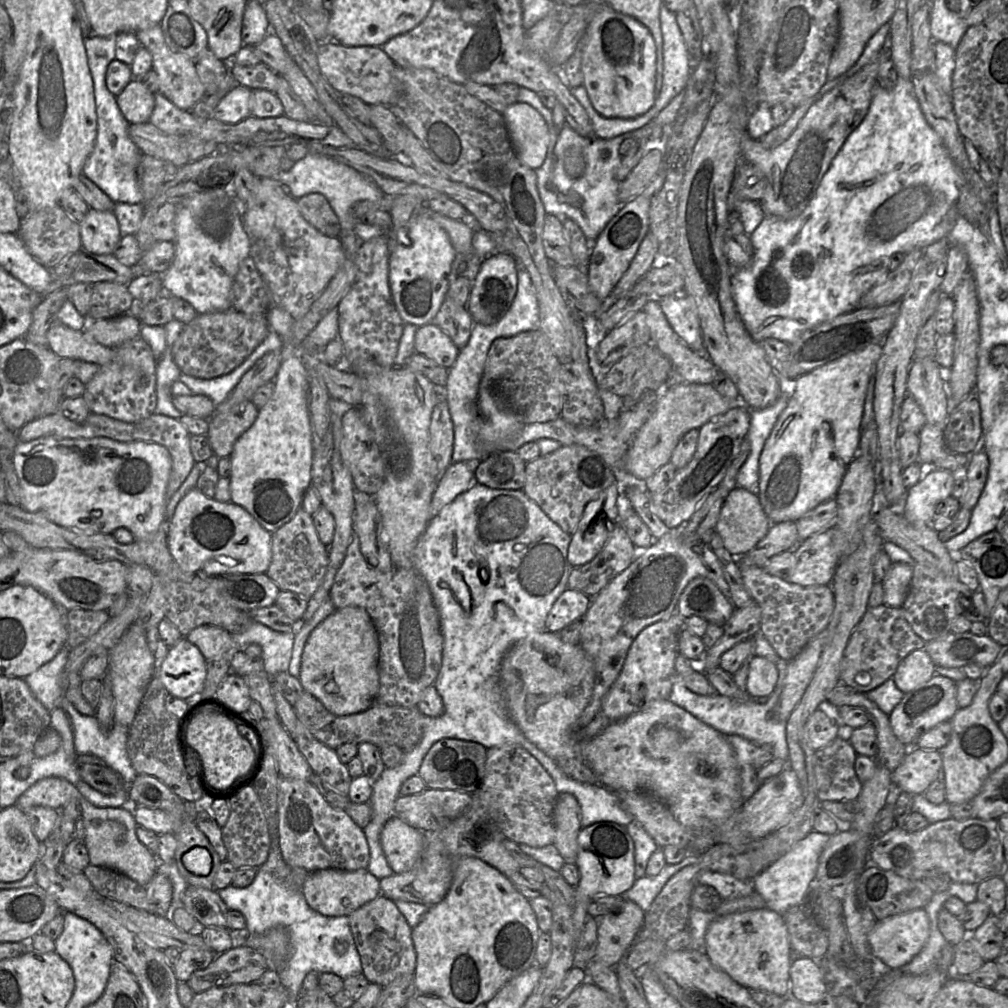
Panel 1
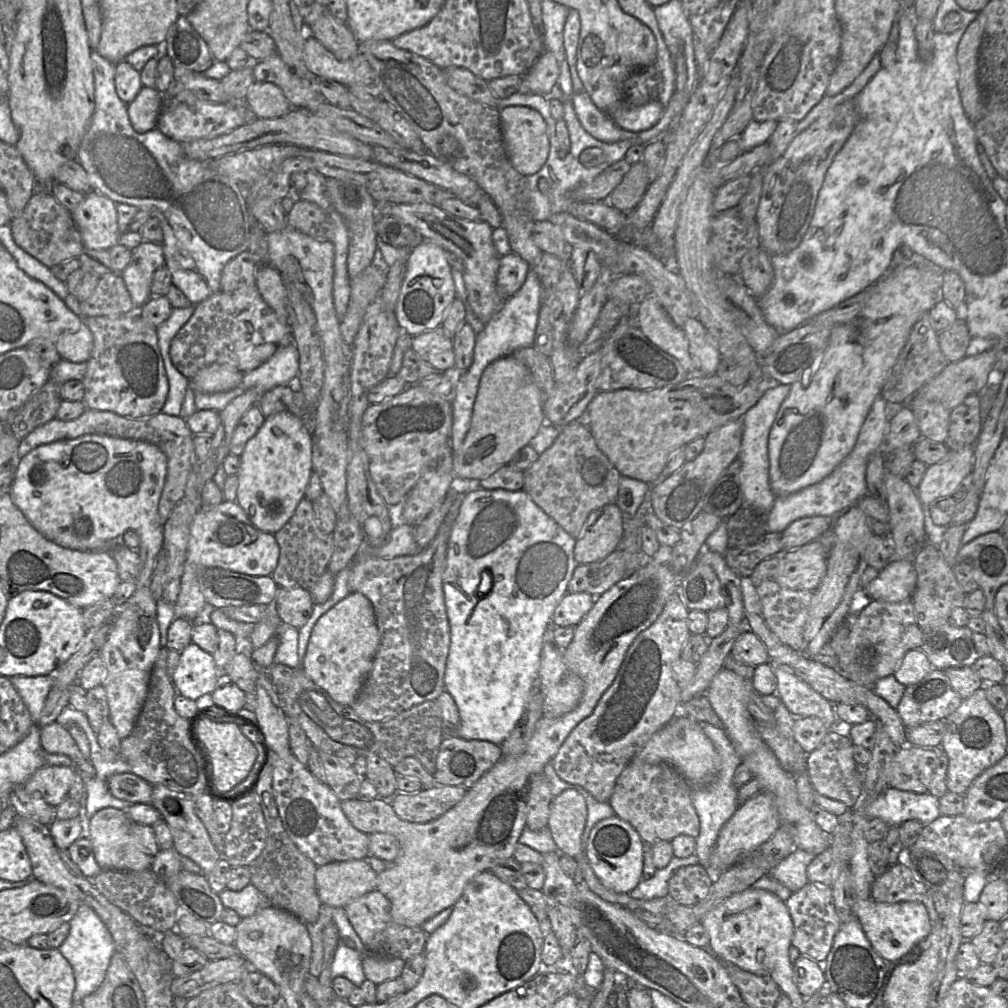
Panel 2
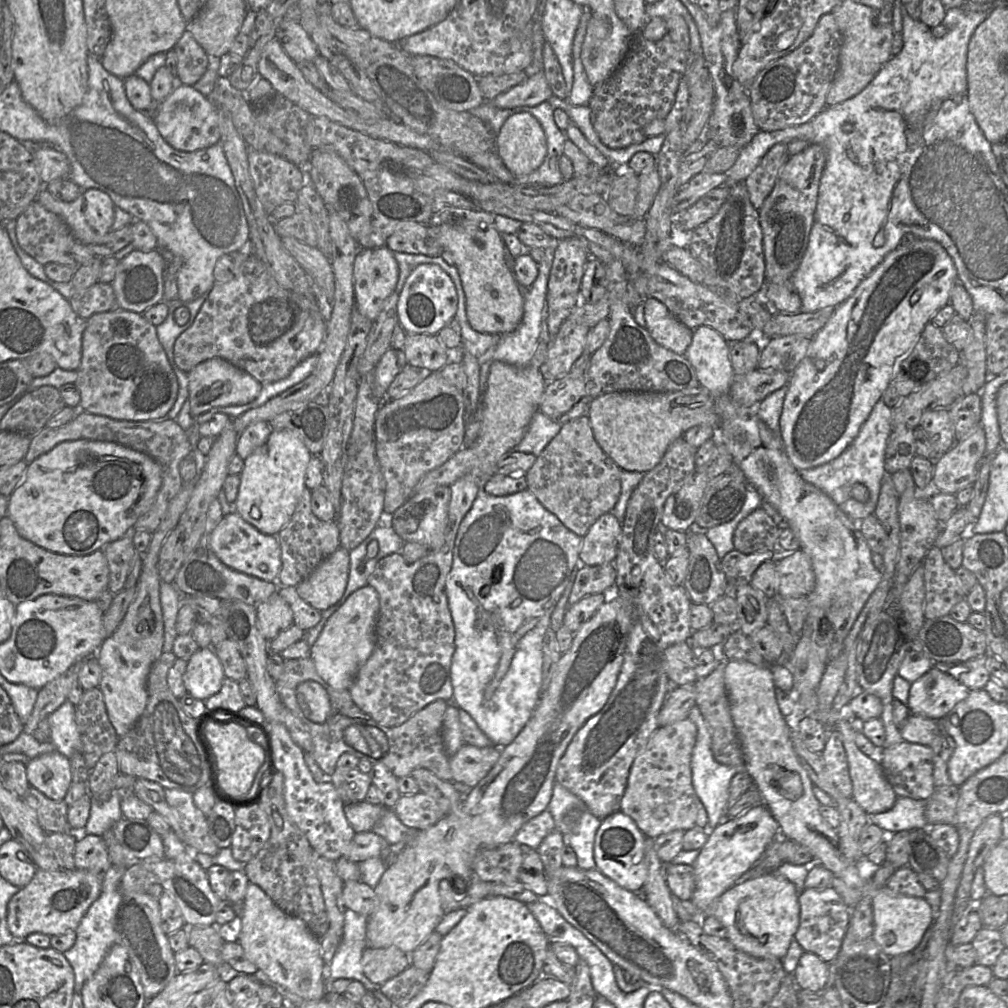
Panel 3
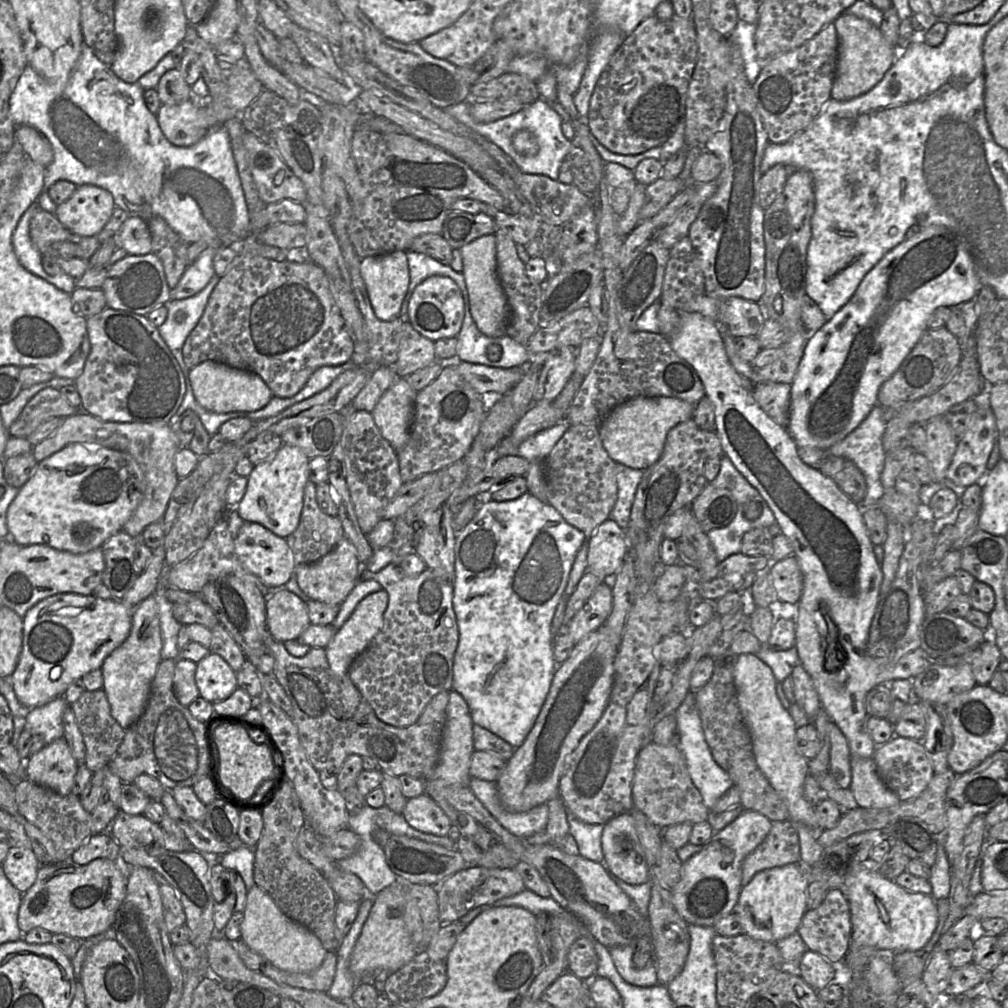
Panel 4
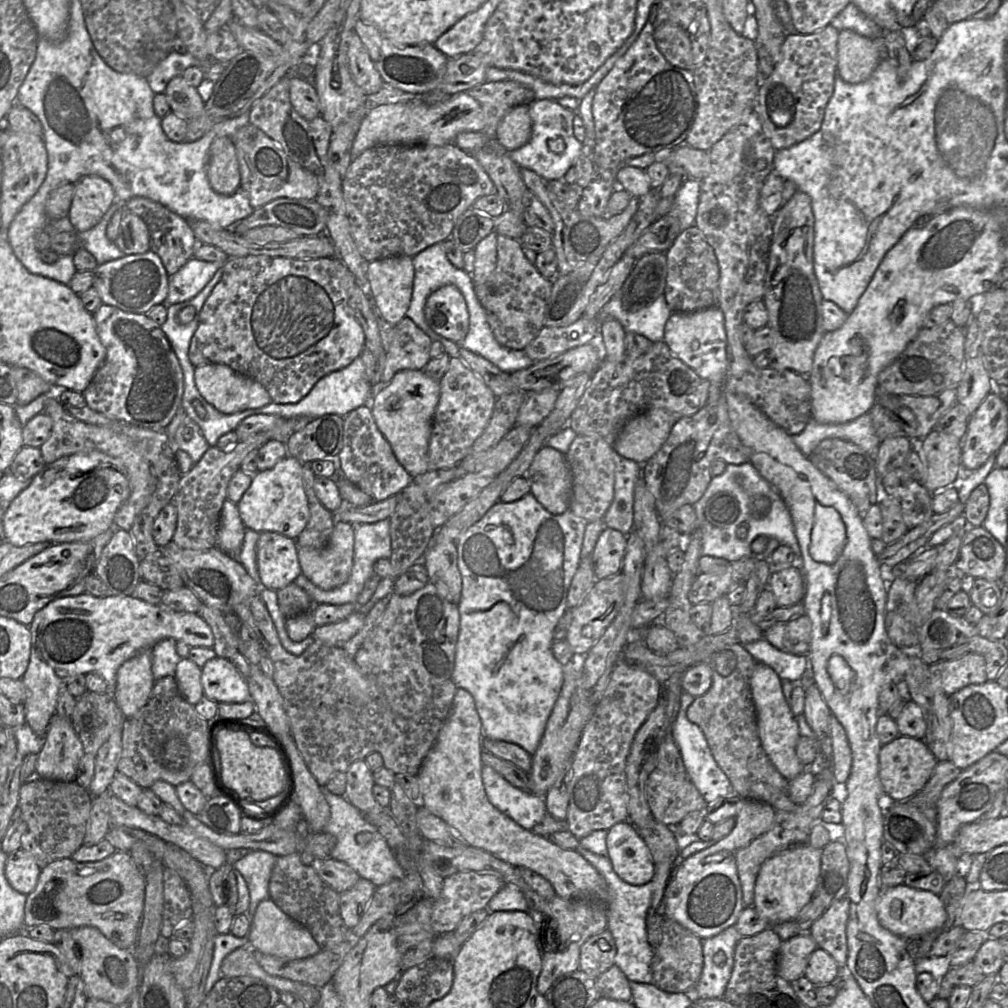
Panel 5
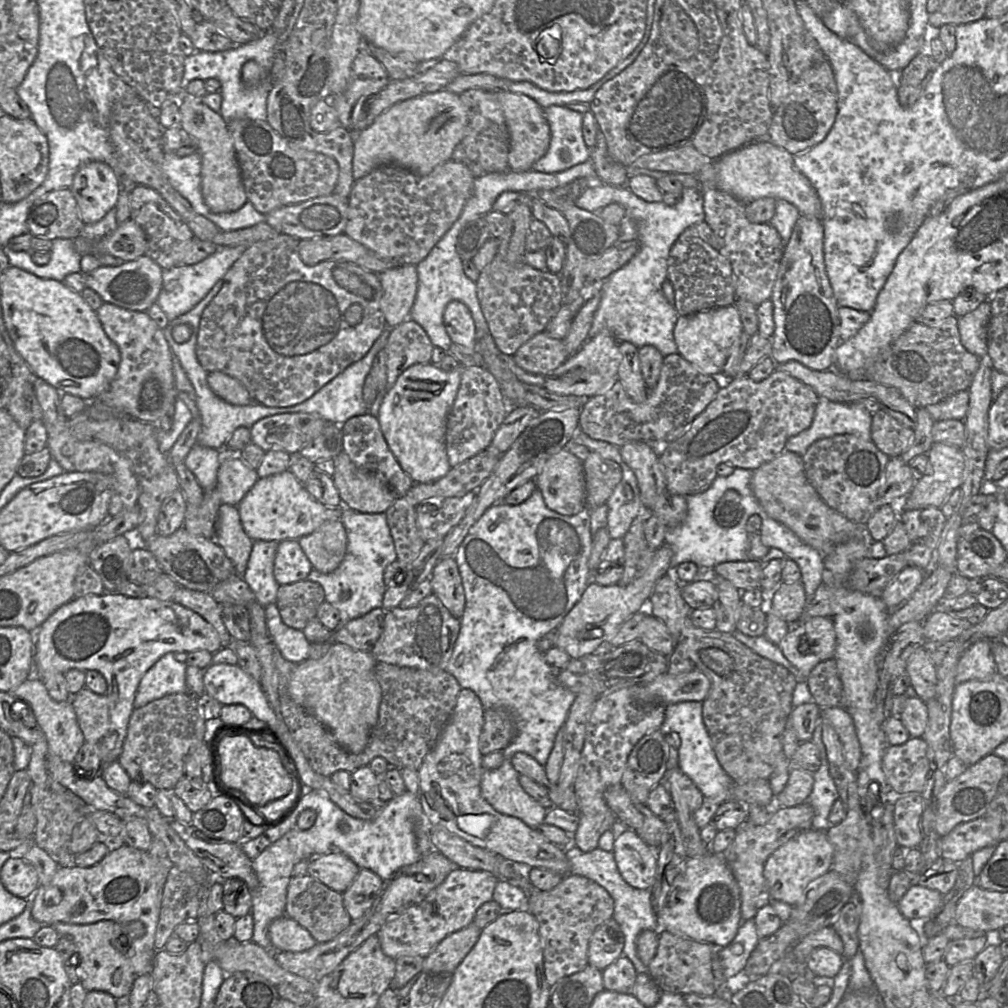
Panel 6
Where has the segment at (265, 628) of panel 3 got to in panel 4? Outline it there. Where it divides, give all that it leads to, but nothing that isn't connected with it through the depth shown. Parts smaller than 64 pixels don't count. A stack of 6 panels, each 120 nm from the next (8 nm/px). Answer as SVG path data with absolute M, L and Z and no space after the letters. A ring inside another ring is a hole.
M276 589L265 607L267 629L279 642L297 640L311 624L306 603L290 591Z

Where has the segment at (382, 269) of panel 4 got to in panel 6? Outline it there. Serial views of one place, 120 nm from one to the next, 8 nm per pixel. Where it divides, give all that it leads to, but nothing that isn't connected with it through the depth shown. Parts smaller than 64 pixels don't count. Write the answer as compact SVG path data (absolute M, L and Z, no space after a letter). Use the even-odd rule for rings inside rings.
M393 265L378 275L383 294L381 311L388 327L394 328L409 318L417 293L415 265Z

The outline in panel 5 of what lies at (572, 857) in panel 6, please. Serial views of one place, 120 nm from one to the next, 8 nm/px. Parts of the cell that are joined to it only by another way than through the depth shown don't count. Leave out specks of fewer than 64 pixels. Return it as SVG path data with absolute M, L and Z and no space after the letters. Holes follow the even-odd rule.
M578 846L575 850L596 868L608 884L607 929L612 933L617 947L615 965L624 972L629 981L652 984L651 965L654 949L647 939L646 918L652 901L653 880L644 885L631 885L619 877L607 856L595 854L581 846Z

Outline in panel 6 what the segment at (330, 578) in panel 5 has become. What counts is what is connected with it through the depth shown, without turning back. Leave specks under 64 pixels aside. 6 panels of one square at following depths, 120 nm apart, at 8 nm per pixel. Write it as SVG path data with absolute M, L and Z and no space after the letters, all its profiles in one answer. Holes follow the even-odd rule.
M340 520L326 521L298 541L313 569L324 574L337 569L346 554L347 533Z

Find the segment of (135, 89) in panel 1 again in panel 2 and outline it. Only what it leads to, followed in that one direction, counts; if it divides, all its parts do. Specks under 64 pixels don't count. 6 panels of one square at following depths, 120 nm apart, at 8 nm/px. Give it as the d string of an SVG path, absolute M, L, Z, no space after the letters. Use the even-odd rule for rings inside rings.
M143 86L135 99L127 104L127 113L133 128L140 133L157 128L163 94L156 88Z

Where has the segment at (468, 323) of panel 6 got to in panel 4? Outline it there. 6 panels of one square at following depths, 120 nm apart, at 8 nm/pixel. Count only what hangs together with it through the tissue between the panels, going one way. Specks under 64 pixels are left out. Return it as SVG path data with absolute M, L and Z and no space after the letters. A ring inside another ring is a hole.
M430 276L414 289L408 304L407 320L424 337L436 341L457 337L465 314L464 300L458 285L446 276Z

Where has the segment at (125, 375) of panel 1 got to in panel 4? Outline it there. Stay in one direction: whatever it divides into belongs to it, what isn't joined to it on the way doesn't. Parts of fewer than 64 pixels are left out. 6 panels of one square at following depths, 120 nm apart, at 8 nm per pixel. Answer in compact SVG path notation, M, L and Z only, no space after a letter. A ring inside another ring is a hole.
M106 307L87 317L90 352L82 373L74 380L80 397L80 410L112 422L169 423L180 407L185 394L183 372L161 337L158 329L145 315Z

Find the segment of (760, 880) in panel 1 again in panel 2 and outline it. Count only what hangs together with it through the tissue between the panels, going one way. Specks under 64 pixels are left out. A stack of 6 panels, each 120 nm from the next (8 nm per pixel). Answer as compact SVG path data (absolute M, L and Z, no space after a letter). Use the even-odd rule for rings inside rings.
M794 848L787 857L770 870L769 875L792 893L797 892L809 882L807 868L815 856L806 850Z

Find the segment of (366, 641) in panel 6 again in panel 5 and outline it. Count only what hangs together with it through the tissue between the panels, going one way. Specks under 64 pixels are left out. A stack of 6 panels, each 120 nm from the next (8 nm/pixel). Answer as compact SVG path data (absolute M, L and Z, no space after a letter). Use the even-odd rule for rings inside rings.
M355 611L339 622L316 626L312 633L314 641L342 647L363 627L365 617L365 613Z

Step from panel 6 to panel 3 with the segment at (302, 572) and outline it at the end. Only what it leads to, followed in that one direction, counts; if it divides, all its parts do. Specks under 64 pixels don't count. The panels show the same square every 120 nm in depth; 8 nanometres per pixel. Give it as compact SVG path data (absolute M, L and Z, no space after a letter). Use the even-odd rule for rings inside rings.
M236 511L223 516L211 533L210 545L216 556L228 567L265 581L277 581L282 567L281 547L277 536L260 532Z

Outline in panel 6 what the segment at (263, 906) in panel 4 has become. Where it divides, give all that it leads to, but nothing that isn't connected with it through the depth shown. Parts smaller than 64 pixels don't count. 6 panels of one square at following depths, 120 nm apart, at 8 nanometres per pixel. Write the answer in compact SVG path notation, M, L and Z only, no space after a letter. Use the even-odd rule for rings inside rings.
M286 915L271 922L268 935L273 947L283 952L306 951L317 943L307 929Z

